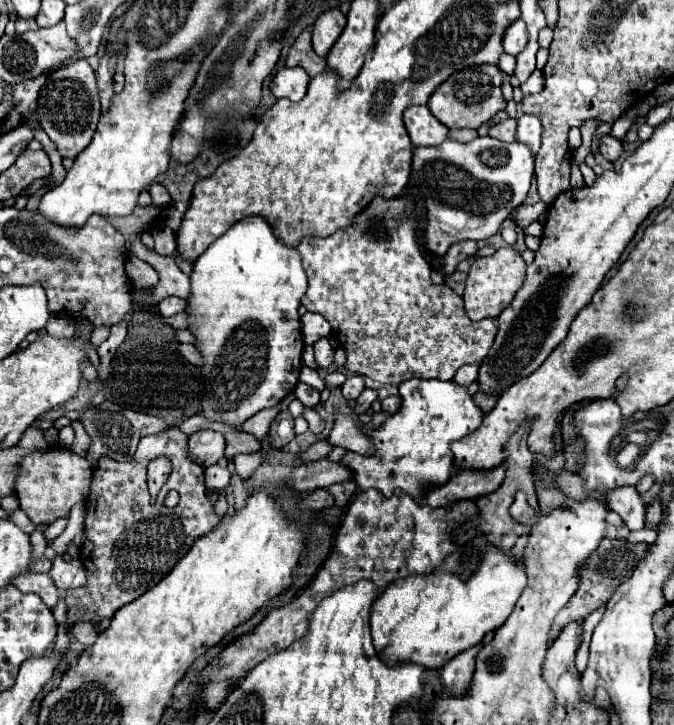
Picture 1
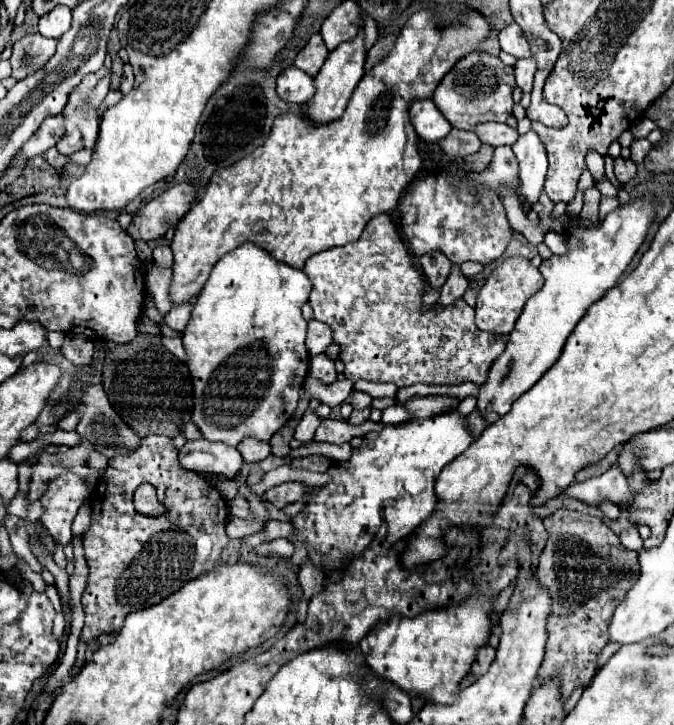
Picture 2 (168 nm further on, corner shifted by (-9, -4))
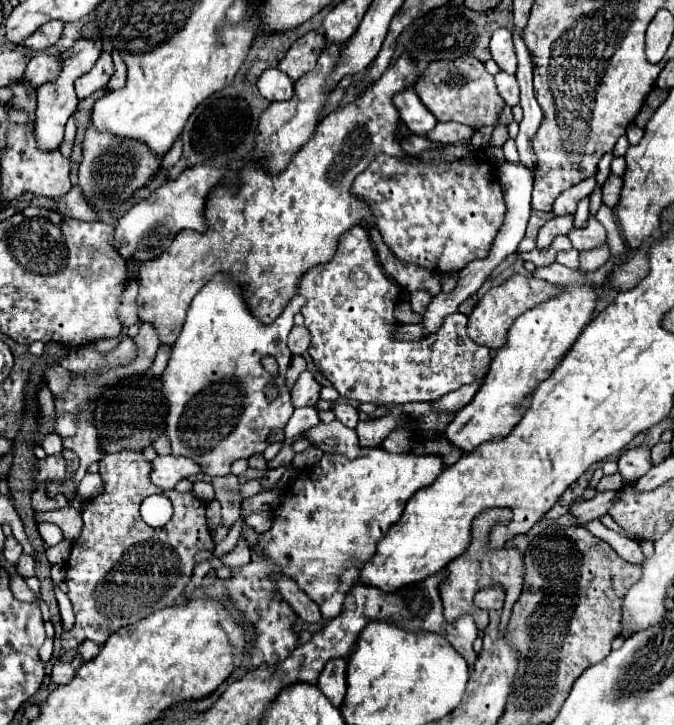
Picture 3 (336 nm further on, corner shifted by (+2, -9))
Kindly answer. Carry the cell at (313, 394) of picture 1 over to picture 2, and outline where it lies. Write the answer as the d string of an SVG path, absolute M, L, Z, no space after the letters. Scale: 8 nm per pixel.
M305 414L303 418L301 418L301 422L299 422L299 426L295 428L295 438L299 440L299 442L311 442L313 440L313 434L315 434L315 430L317 430L317 426L319 426L319 422L321 422L321 418L319 416L315 416L315 414Z

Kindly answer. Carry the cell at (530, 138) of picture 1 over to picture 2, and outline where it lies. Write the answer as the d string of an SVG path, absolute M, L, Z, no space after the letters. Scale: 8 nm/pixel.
M533 130L519 136L519 140L513 144L513 152L519 162L519 196L523 198L523 210L531 210L543 192L547 154Z

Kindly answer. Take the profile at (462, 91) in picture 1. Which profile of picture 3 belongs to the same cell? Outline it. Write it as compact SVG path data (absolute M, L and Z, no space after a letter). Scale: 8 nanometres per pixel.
M456 57L452 61L428 65L414 85L414 91L438 121L456 121L470 125L472 129L494 127L504 109L504 99L494 85L494 75L490 75L476 57Z

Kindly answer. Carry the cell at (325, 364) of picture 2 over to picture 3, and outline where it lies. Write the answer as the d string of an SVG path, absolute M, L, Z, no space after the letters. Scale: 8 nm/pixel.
M302 371L296 385L292 387L292 405L294 407L306 407L306 405L316 405L320 399L320 389L322 385L314 379L312 371Z

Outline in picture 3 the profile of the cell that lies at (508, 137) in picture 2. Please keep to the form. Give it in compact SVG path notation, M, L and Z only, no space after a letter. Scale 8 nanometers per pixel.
M438 123L426 137L432 141L440 141L440 143L462 143L462 141L470 141L472 139L472 129L468 129L468 125L462 123Z

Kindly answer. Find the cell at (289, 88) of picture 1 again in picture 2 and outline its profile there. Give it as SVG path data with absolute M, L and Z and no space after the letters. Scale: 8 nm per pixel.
M289 66L289 68L285 68L285 72L281 72L277 76L277 94L285 102L301 106L307 100L311 100L311 96L315 94L313 78L303 74L299 68Z

